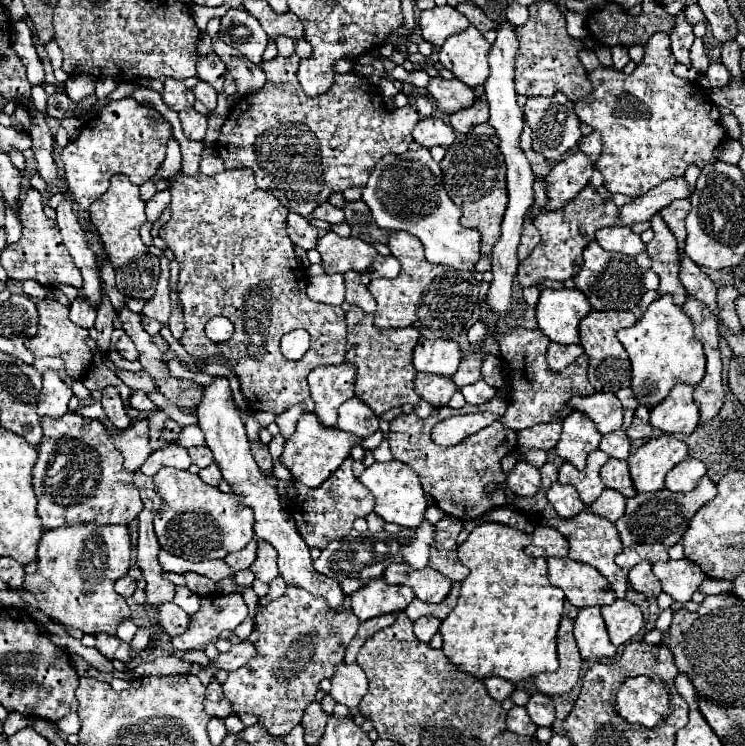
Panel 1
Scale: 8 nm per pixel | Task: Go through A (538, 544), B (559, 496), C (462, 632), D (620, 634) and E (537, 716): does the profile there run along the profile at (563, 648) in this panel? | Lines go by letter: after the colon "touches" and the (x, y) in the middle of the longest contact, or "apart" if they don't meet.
A: apart
B: apart
C: touches (556, 651)
D: apart
E: touches (544, 693)

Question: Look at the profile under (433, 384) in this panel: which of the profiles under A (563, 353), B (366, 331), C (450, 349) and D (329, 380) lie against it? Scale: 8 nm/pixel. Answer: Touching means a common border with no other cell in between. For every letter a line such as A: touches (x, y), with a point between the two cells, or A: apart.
A: apart
B: touches (414, 387)
C: touches (434, 373)
D: apart

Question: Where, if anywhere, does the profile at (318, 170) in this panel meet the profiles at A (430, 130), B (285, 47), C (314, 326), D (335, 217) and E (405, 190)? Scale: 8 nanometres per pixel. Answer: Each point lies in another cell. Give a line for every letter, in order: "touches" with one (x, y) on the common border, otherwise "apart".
A: touches (413, 129)
B: touches (285, 55)
C: touches (259, 185)
D: touches (316, 207)
E: touches (378, 161)

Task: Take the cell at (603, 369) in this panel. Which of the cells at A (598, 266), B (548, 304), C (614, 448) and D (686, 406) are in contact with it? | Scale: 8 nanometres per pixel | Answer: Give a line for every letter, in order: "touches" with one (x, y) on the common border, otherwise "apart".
A: touches (614, 310)
B: touches (579, 323)
C: apart
D: apart

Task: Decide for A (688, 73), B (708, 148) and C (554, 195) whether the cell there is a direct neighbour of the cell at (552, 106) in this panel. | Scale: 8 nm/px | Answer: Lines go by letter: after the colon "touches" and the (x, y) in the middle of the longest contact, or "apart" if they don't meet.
A: apart
B: touches (576, 112)
C: touches (562, 157)

